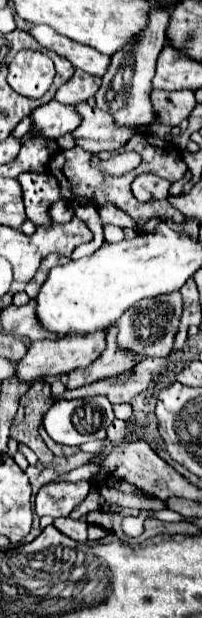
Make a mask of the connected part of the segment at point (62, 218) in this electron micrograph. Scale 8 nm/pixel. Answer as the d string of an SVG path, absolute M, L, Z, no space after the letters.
M64 199L54 202L50 207L50 217L55 223L66 223L69 222L74 216L74 209L69 201Z

